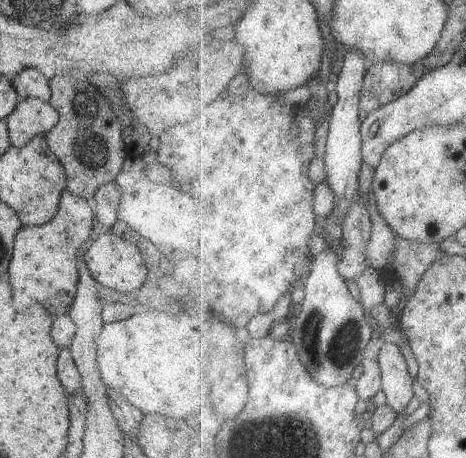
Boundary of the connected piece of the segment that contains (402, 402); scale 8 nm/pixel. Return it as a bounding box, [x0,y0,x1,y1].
[380,342,415,413]

